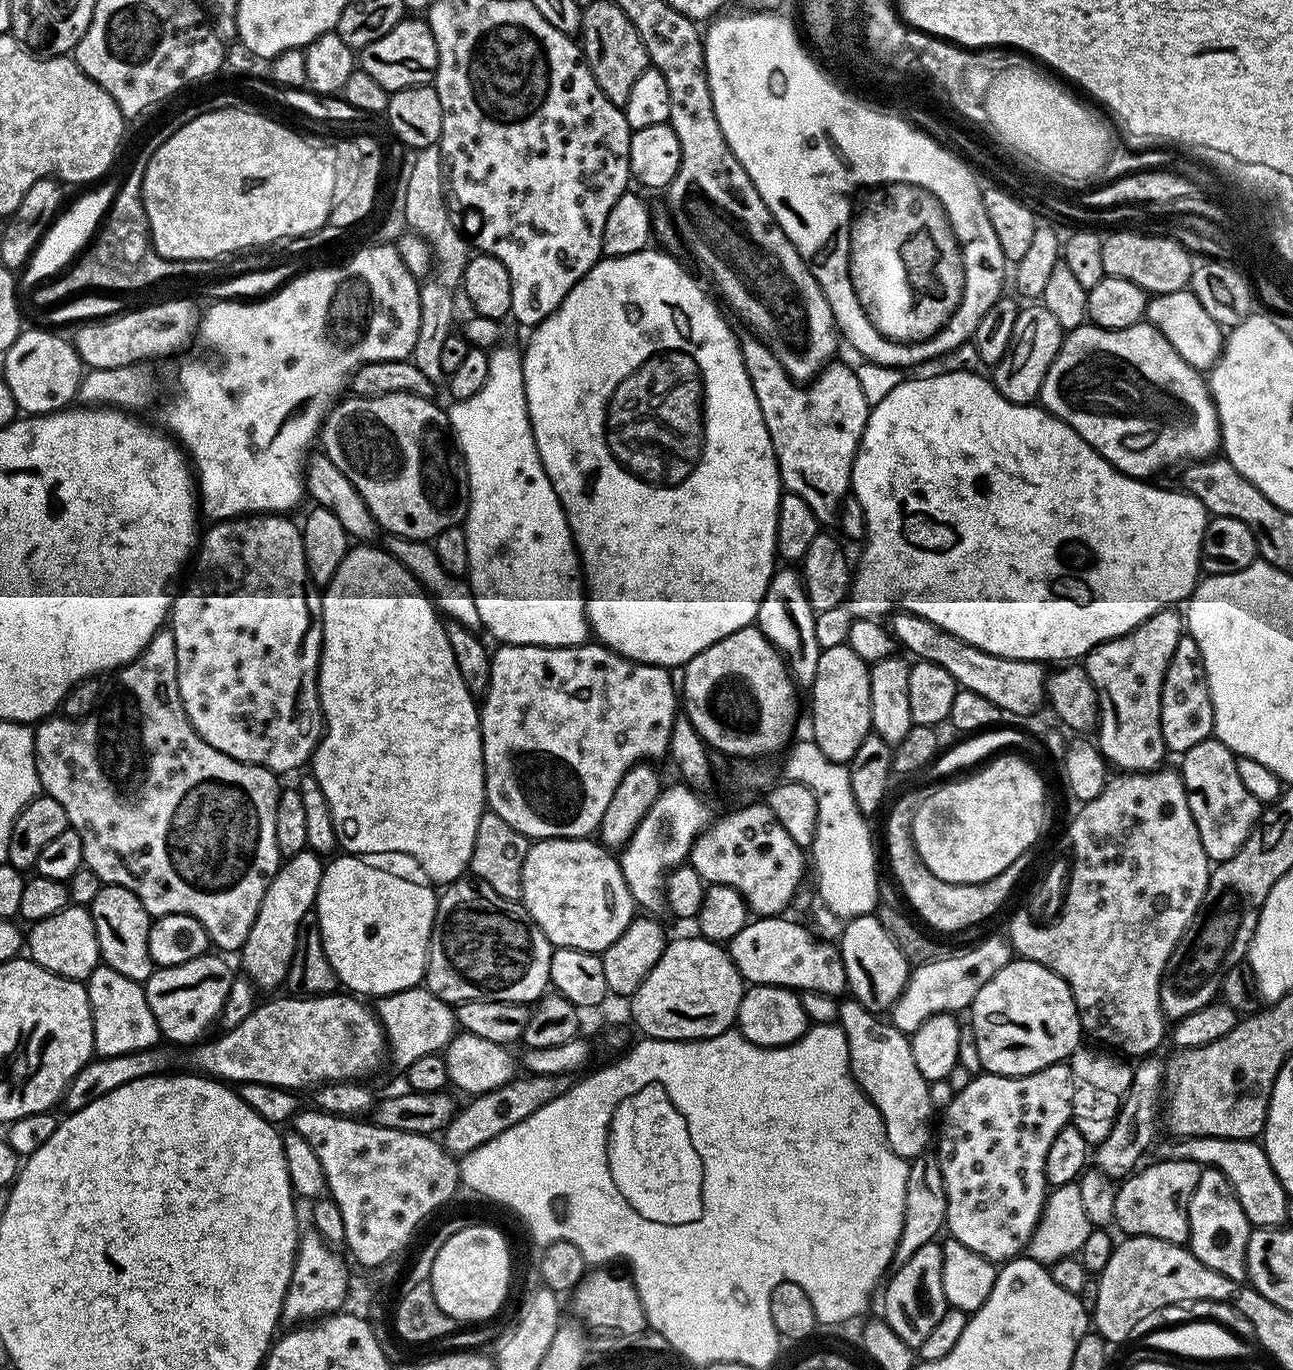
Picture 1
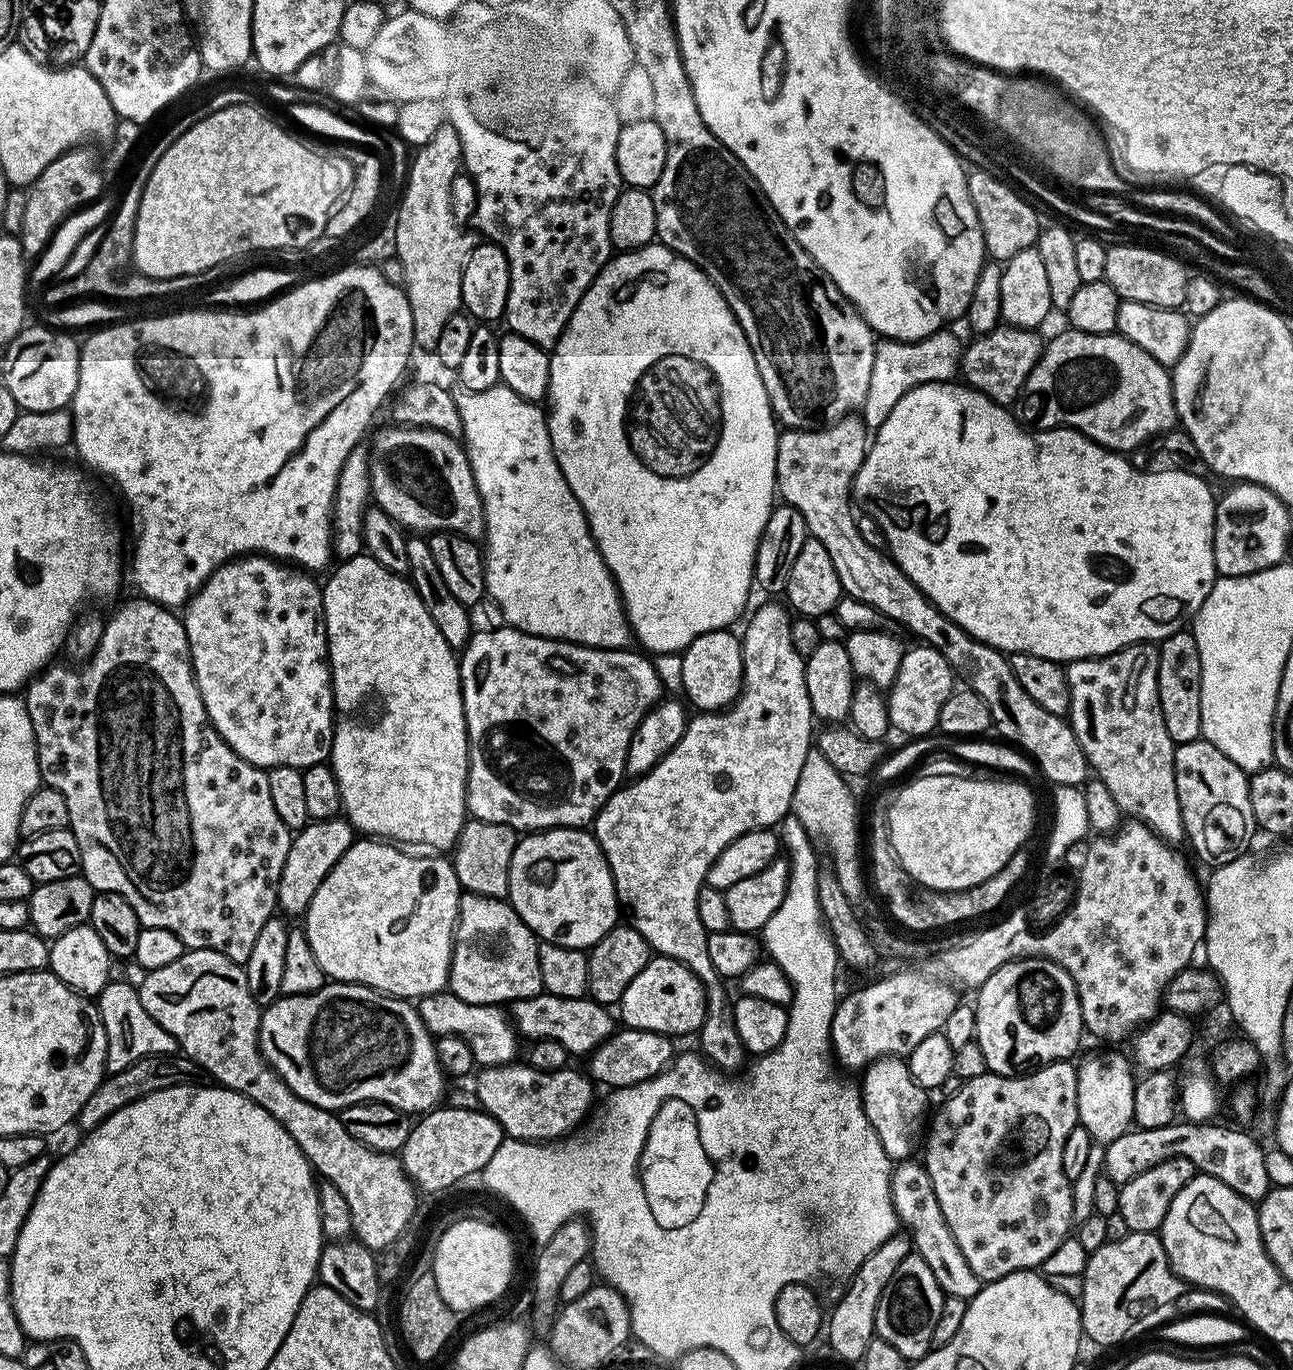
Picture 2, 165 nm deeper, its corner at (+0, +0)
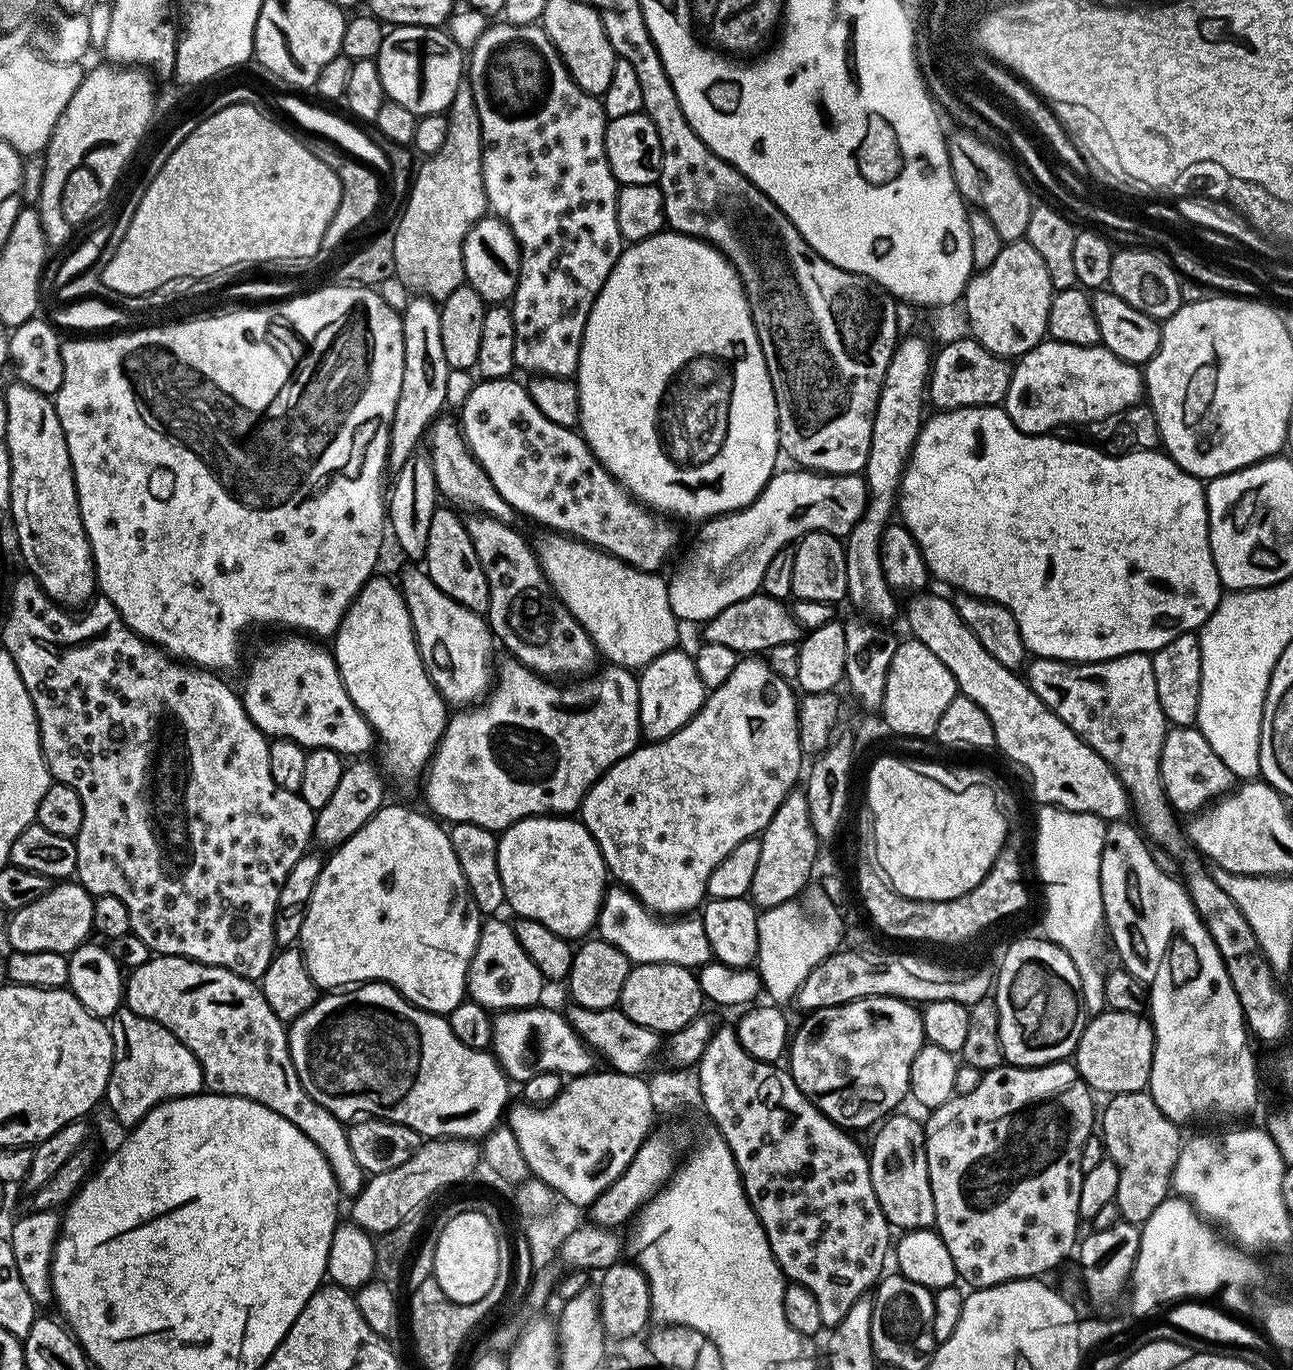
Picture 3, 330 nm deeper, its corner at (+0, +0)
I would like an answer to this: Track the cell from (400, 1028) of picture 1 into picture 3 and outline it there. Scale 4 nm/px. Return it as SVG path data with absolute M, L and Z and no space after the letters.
M544 1007L500 1010L495 1013L491 1051L504 1067L509 1081L523 1082L543 1072L558 1072L565 1078L584 1076L597 1067L597 1053L572 1029L567 1015L563 1011L555 1012L552 1008Z

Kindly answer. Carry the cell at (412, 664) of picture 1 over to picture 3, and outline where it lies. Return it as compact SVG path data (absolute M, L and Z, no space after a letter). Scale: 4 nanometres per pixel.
M380 574L373 575L362 586L362 590L356 595L356 601L342 618L334 643L336 665L346 686L346 694L350 694L350 702L354 702L357 710L368 719L368 725L372 727L375 739L379 741L379 763L383 771L389 777L397 776L400 780L412 780L419 772L421 775L440 745L444 728L448 724L450 708L435 688L423 664L423 658L420 657L415 628L411 624L411 616L404 604L401 589L395 583L392 585L390 581L383 580Z

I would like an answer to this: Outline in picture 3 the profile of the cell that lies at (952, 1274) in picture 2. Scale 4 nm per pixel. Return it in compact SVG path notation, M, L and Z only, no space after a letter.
M893 1114L875 1129L876 1141L870 1144L868 1165L878 1206L893 1229L913 1232L915 1228L932 1228L936 1222L934 1194L930 1190L930 1170L926 1162L926 1128L912 1116Z

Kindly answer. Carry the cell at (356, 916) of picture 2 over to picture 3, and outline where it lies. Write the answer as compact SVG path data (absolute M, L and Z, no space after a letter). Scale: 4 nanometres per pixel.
M385 803L383 808L379 808L369 818L366 826L362 826L362 830L354 833L345 844L339 845L325 859L322 874L318 874L318 886L314 886L314 894L310 894L306 918L302 922L302 934L298 941L298 947L304 954L306 970L310 970L310 978L314 978L317 988L340 990L345 986L379 982L396 989L416 1008L423 1008L426 1012L437 1014L452 1012L454 1006L458 1006L466 999L468 967L474 958L474 950L478 946L482 913L468 895L468 883L462 874L462 866L454 854L451 835L446 831L443 823L437 822L431 815L428 816L423 816L422 813L415 812L414 809L407 808L404 804Z

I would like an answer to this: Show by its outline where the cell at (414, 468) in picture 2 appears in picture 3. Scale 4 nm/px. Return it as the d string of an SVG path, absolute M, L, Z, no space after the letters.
M483 514L469 517L466 520L468 533L488 579L490 598L486 619L495 639L501 645L504 643L520 663L546 678L564 678L560 676L567 672L591 673L597 667L596 643L559 596L550 591L533 545L531 548L512 524L503 524Z

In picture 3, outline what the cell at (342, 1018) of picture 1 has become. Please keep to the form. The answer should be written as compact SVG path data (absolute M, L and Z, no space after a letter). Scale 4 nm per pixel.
M369 982L321 995L306 1014L291 1021L288 1045L306 1094L345 1122L363 1114L410 1126L421 1138L476 1142L505 1119L510 1104L510 1081L491 1051L466 1046L443 1015L416 1008L388 984Z

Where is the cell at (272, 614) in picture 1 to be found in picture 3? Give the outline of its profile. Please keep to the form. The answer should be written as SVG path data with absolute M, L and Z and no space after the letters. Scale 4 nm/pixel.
M284 634L281 640L276 640L273 644L264 644L260 648L260 653L253 658L248 664L248 673L244 676L244 692L242 688L242 699L244 702L244 709L246 714L254 726L258 726L258 730L262 730L265 736L275 738L277 740L293 740L298 742L306 750L313 748L325 748L326 750L334 750L339 752L345 758L360 758L368 751L373 751L374 748L374 733L372 727L368 725L368 719L365 718L359 710L354 706L354 702L350 702L350 694L346 694L346 686L340 677L340 671L336 665L336 657L331 651L328 652L323 648L323 643L317 642L315 639L309 638L304 634Z

